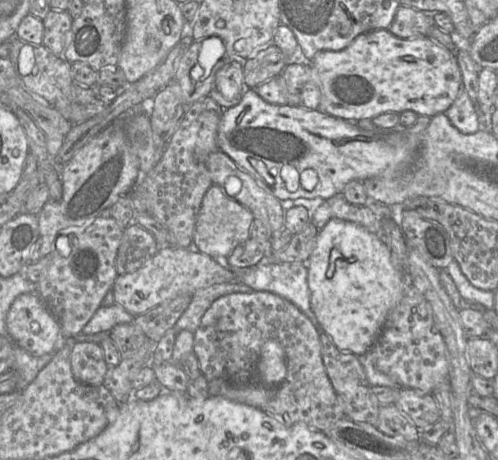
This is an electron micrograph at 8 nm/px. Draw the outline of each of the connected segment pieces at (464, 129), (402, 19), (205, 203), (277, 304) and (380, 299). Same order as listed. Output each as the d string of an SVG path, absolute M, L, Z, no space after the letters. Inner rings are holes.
M464 87L445 114L463 134L474 134L482 128L479 114Z
M400 5L388 30L402 39L429 37L432 25L436 24L430 13Z
M213 184L205 193L196 218L193 248L213 258L225 260L240 243L250 238L253 219L250 210L228 197L221 187Z
M253 290L250 293L231 293L216 299L204 313L194 332L193 352L208 382L229 380L236 385L245 385L255 380L254 372L260 350L268 340L276 340L283 347L286 355L286 376L282 383L273 389L271 398L262 410L285 424L303 423L316 431L325 431L344 418L341 399L333 389L324 367L317 329L299 308L276 294Z
M333 218L319 231L307 268L311 308L324 332L336 347L344 352L356 356L369 353L382 334L391 311L402 299L407 286L406 276L392 263L387 245L362 226Z

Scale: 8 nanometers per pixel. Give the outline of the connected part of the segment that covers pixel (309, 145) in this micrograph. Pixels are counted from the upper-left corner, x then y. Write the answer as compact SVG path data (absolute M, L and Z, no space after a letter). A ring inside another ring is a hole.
M246 89L236 106L223 111L218 126L217 144L220 151L251 174L257 183L278 201L304 198L320 202L342 193L351 181L363 182L373 177L393 179L405 173L419 154L431 118L418 116L413 126L396 129L385 136L377 136L360 129L356 122L330 116L318 109L270 104L263 100L256 90ZM286 167L295 168L299 174L299 188L295 192L288 191L282 179L282 171Z

